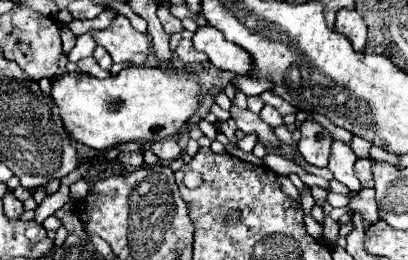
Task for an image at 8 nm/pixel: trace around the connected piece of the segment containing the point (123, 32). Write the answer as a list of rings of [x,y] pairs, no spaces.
[[[116,16],[106,30],[92,32],[92,38],[94,38],[96,44],[100,44],[100,46],[104,46],[108,50],[108,54],[112,56],[114,62],[126,62],[126,60],[130,60],[132,64],[142,66],[146,62],[146,58],[148,58],[148,52],[150,52],[150,38],[144,36],[144,34],[140,34],[140,32],[136,32],[126,16]]]

